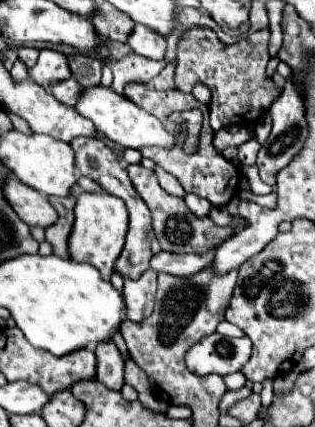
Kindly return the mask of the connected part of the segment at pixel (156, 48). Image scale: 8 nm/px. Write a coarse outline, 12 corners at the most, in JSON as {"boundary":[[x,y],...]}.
{"boundary":[[135,25],[127,43],[135,53],[163,59],[165,37]]}

